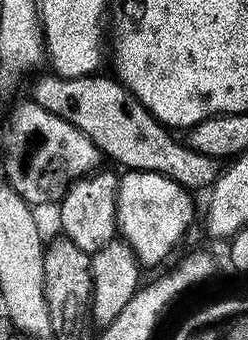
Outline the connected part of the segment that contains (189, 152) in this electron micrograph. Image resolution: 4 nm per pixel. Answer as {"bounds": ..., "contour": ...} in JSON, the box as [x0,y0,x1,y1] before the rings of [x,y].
{"bounds":[29,73,223,193],"contour":[[[53,73],[39,74],[29,98],[40,105],[40,109],[48,109],[48,113],[64,117],[68,125],[76,125],[76,129],[80,129],[80,133],[84,133],[84,137],[88,137],[88,141],[92,141],[92,145],[96,145],[96,149],[100,149],[107,160],[115,159],[119,168],[155,171],[191,193],[205,192],[213,187],[214,182],[222,176],[223,160],[208,157],[185,142],[177,143],[170,136],[173,134],[158,122],[155,115],[123,83],[109,74],[102,74],[71,79]]]}

